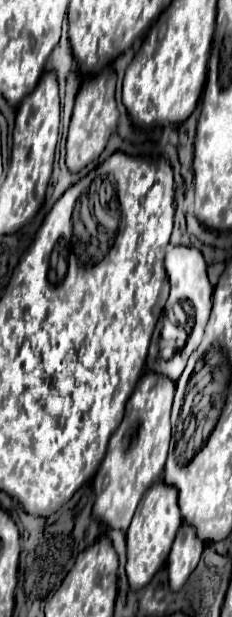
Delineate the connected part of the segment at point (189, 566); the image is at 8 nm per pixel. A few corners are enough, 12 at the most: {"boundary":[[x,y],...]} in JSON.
{"boundary":[[181,525],[167,561],[171,591],[197,567],[205,543]]}

